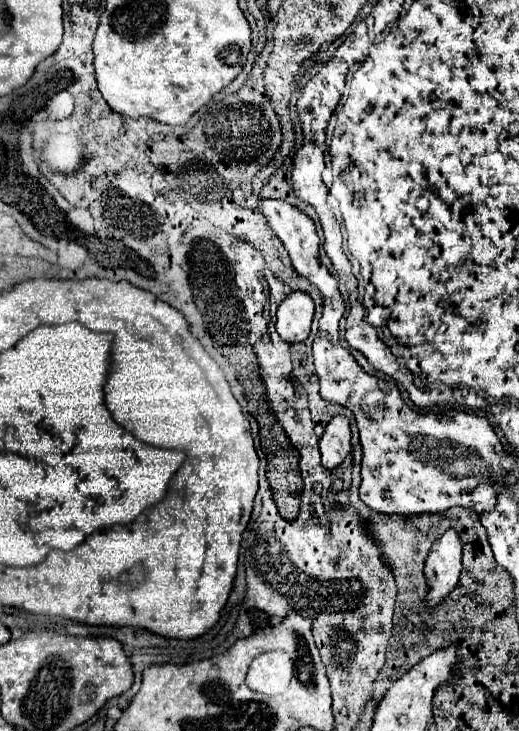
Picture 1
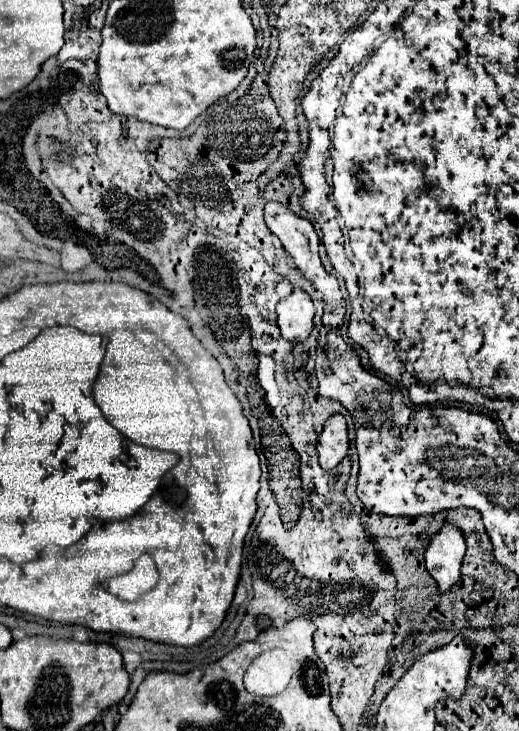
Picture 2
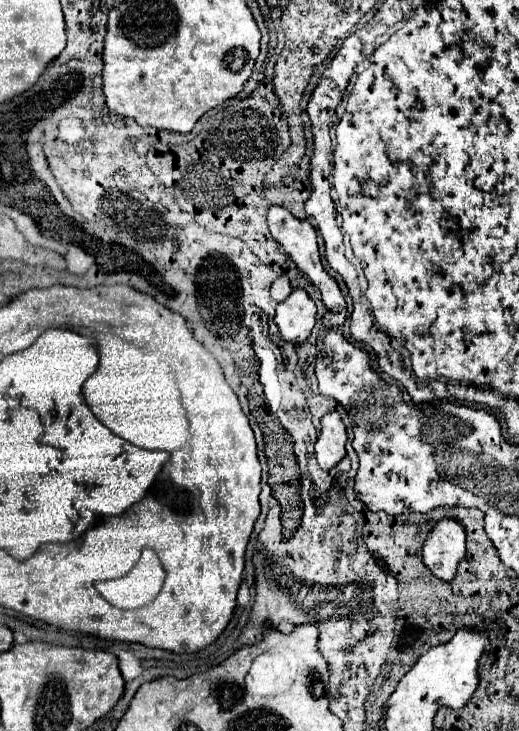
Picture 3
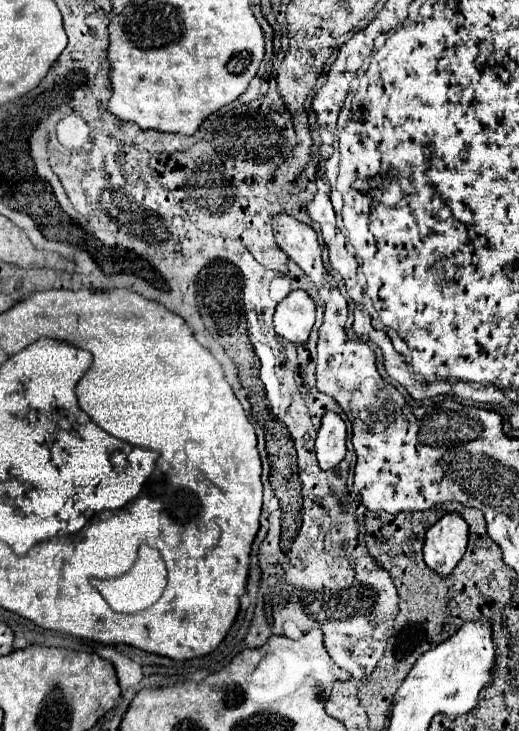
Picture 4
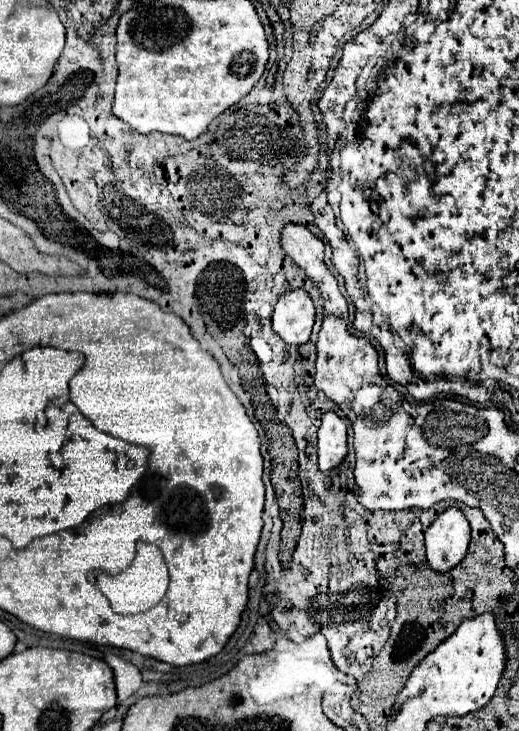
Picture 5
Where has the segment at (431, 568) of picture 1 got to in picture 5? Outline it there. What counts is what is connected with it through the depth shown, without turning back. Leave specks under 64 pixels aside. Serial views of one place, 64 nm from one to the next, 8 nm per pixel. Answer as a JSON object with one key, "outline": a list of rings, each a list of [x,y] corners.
{"outline":[[[448,508],[426,530],[426,560],[436,572],[452,570],[470,544],[470,524],[462,510]]]}

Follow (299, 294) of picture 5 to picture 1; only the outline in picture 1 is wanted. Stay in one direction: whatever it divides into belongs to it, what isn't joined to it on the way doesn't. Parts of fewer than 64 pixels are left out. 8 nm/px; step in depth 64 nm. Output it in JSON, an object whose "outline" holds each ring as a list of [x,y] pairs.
{"outline":[[[290,292],[278,306],[276,320],[278,336],[288,344],[304,342],[310,334],[312,316],[314,316],[312,298],[306,292]]]}

